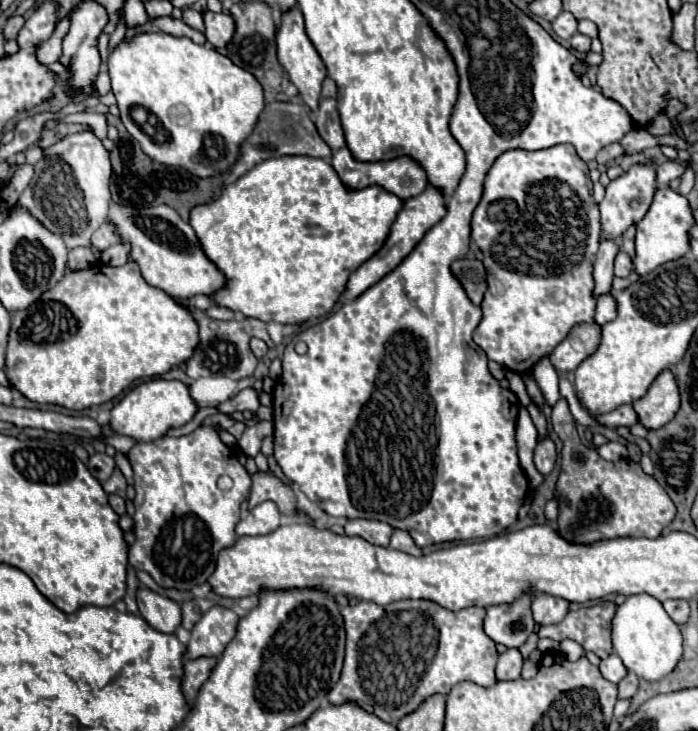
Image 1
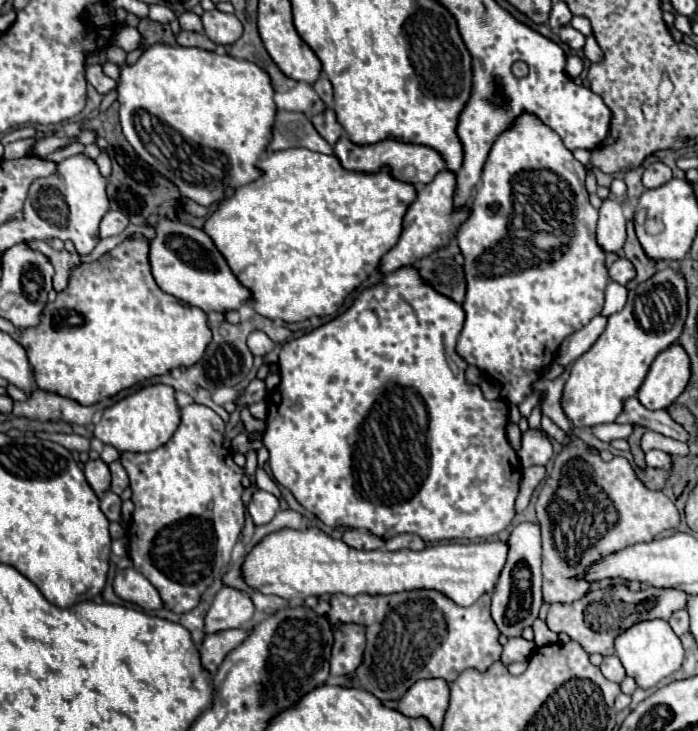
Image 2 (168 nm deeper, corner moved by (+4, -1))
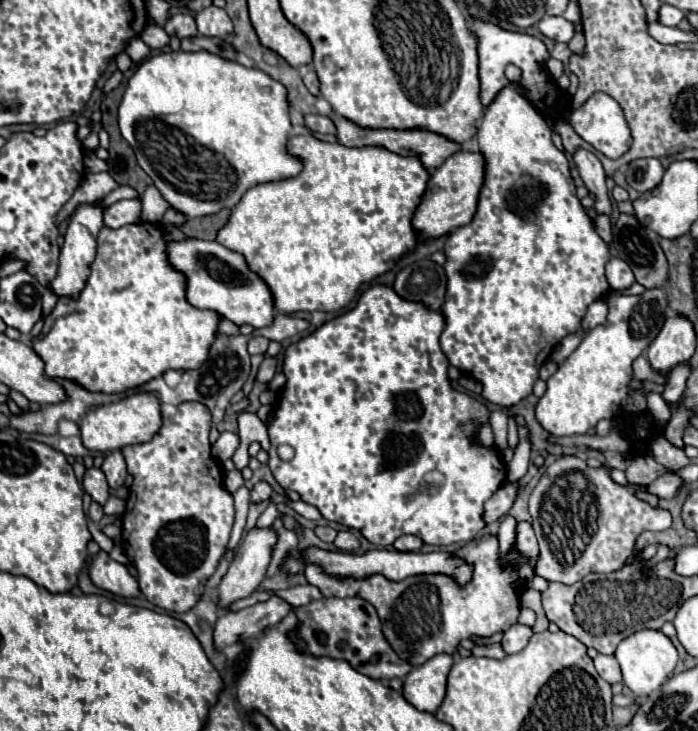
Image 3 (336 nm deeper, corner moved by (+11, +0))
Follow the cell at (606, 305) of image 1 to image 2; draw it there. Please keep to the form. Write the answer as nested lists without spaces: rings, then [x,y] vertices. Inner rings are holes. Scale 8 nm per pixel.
[[[609,282],[605,288],[605,306],[601,314],[609,318],[611,314],[619,312],[625,306],[625,300],[627,300],[627,288],[617,282]]]

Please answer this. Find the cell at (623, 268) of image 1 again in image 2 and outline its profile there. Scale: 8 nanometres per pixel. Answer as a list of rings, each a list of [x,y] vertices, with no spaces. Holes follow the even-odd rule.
[[[617,258],[611,268],[609,268],[609,276],[613,282],[619,282],[619,284],[627,284],[629,280],[635,278],[635,268],[631,266],[631,262],[627,258]]]

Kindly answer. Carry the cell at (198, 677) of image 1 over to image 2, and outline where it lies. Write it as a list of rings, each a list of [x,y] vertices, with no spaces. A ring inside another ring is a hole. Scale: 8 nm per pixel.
[[[225,630],[223,634],[211,634],[205,636],[205,640],[199,646],[199,656],[201,656],[201,666],[213,674],[219,664],[223,662],[223,658],[235,648],[239,646],[239,642],[243,642],[243,638],[247,636],[247,632],[243,630]]]

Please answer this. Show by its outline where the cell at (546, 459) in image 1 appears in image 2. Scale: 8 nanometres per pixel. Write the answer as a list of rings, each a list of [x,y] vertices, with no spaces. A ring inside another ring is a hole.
[[[529,466],[523,470],[523,478],[521,478],[521,488],[519,488],[519,498],[515,502],[517,512],[525,510],[531,498],[531,492],[535,490],[535,486],[545,478],[545,466]]]

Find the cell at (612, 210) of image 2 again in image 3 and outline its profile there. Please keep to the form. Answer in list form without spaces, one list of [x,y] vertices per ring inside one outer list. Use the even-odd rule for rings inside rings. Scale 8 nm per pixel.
[[[576,149],[572,159],[580,171],[584,185],[596,195],[596,205],[594,205],[596,213],[610,215],[612,205],[610,205],[608,191],[606,191],[606,175],[604,175],[604,169],[602,169],[602,163],[598,161],[598,157],[586,149]]]

